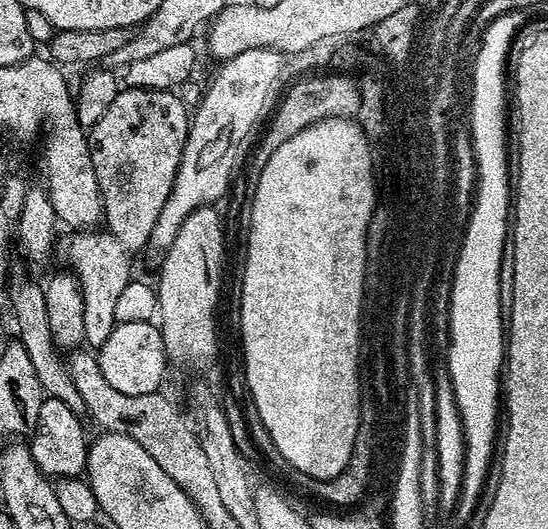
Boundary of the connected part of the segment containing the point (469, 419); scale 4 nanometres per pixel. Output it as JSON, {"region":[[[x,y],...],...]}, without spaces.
{"region":[[[473,57],[479,65],[477,71],[477,89],[474,91],[474,140],[478,140],[478,164],[482,164],[482,200],[478,200],[478,212],[474,212],[474,224],[470,224],[470,236],[463,236],[462,246],[454,266],[454,283],[450,296],[450,343],[445,353],[445,363],[450,369],[450,381],[454,387],[454,397],[462,424],[500,424],[500,381],[504,376],[504,300],[502,304],[502,251],[508,248],[508,229],[512,224],[512,193],[509,190],[509,164],[506,157],[508,136],[506,136],[506,85],[507,73],[500,76],[486,76],[482,72],[482,60]]]}

